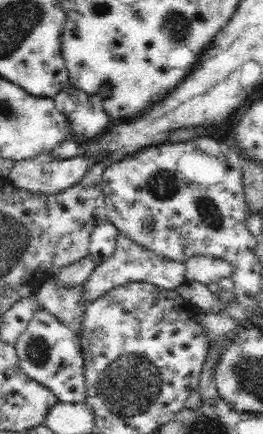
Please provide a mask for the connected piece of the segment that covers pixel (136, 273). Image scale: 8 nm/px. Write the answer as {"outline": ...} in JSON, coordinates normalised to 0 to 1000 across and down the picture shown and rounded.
{"outline":[[[449,535],[437,581],[395,604],[373,608],[365,620],[316,650],[312,696],[335,700],[407,675],[414,666],[487,650],[570,650],[624,666],[665,666],[707,650],[707,608],[627,594]]]}

